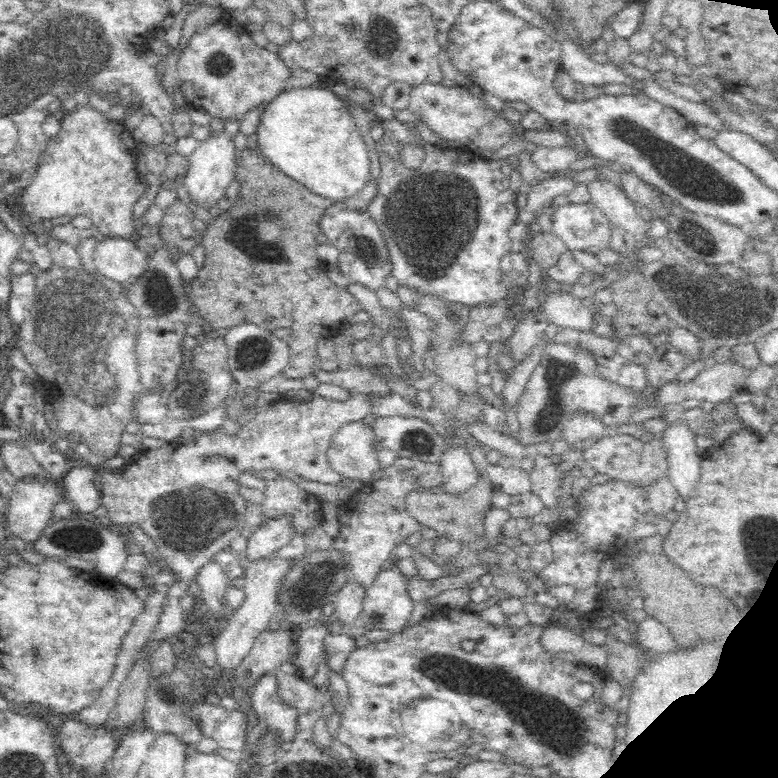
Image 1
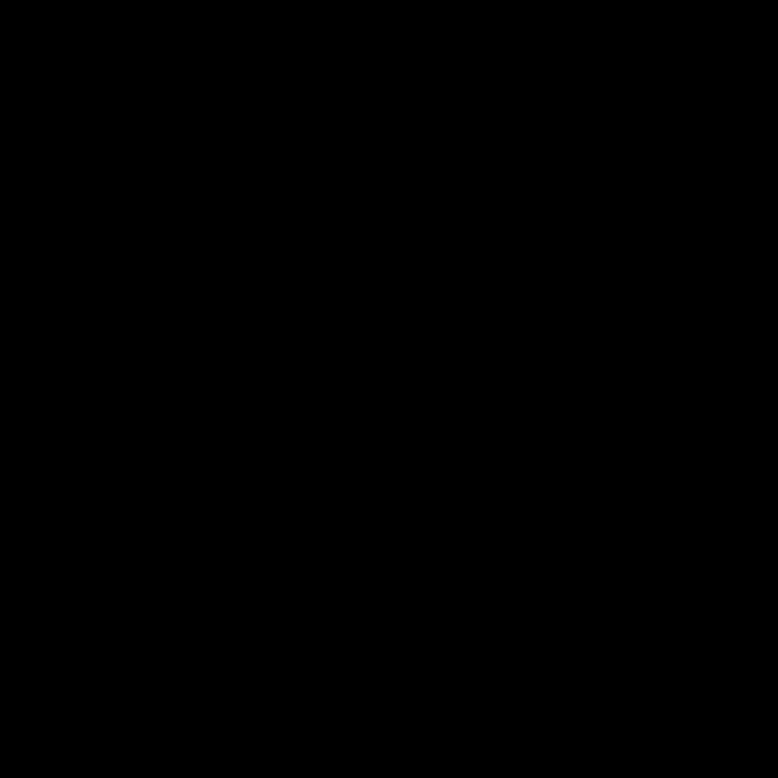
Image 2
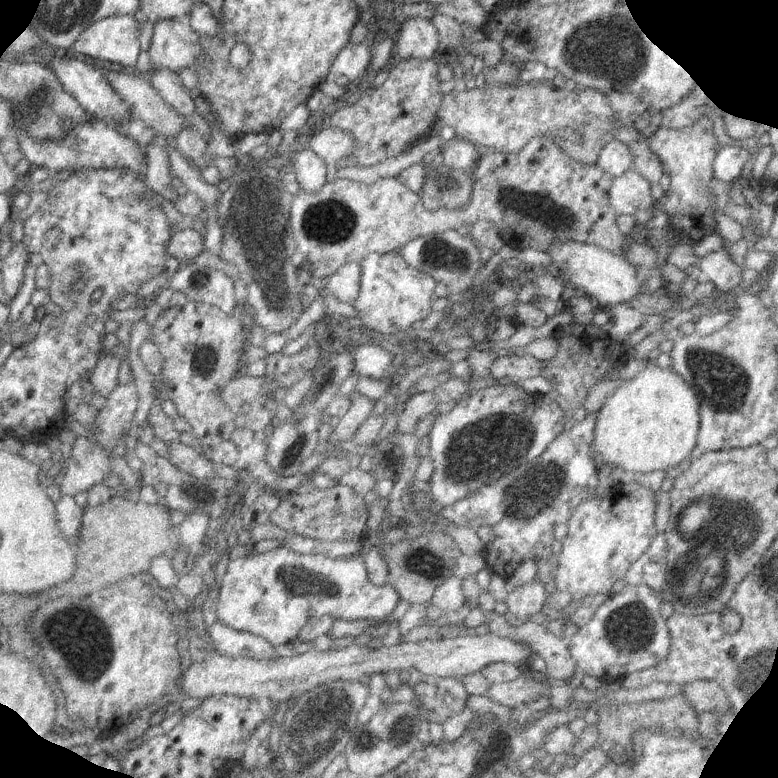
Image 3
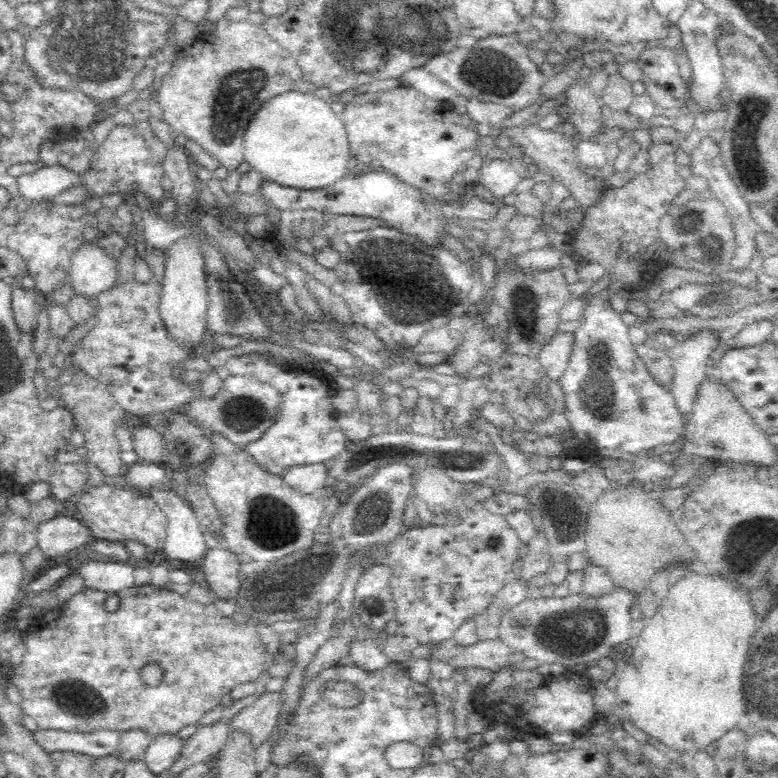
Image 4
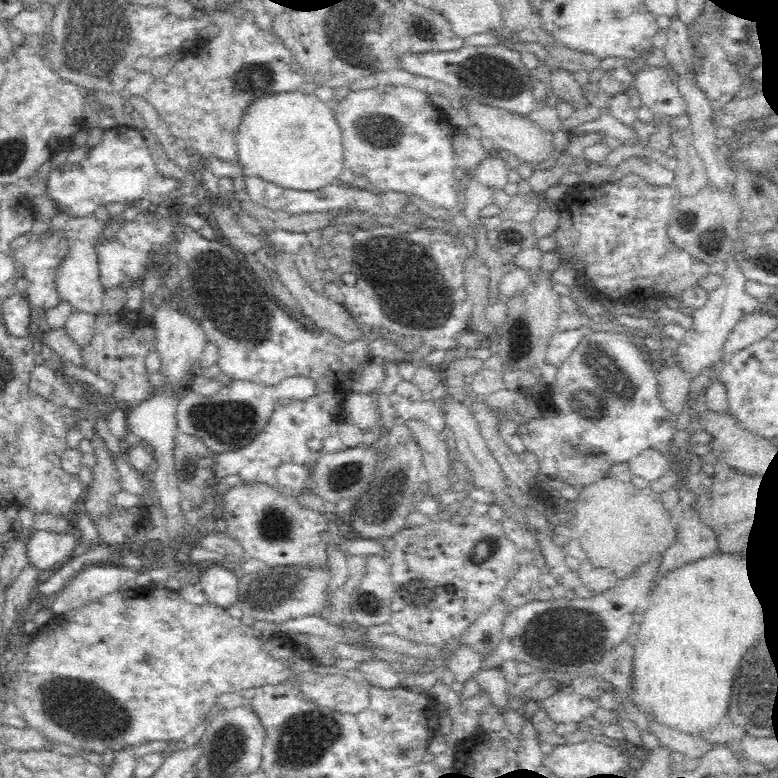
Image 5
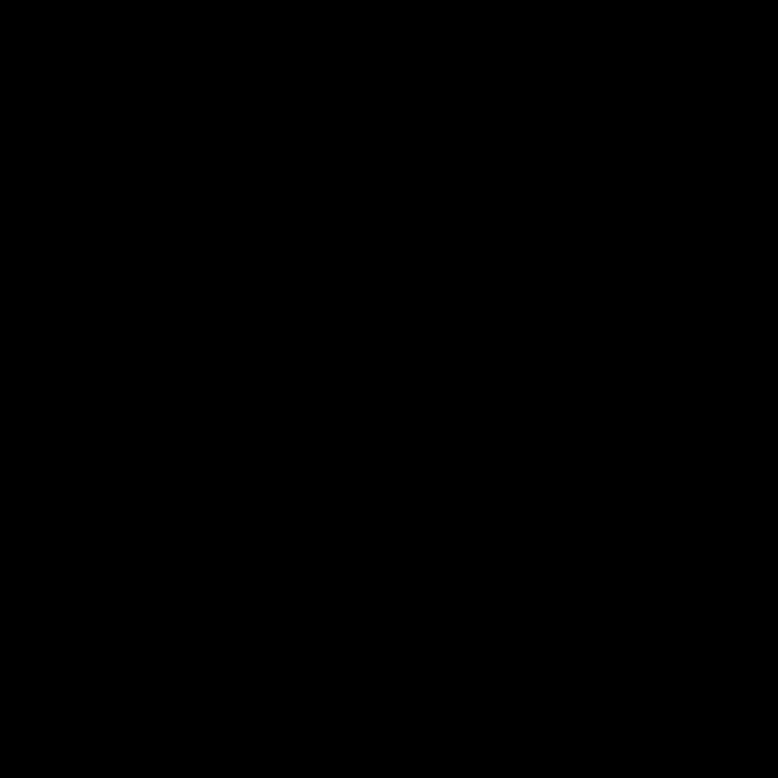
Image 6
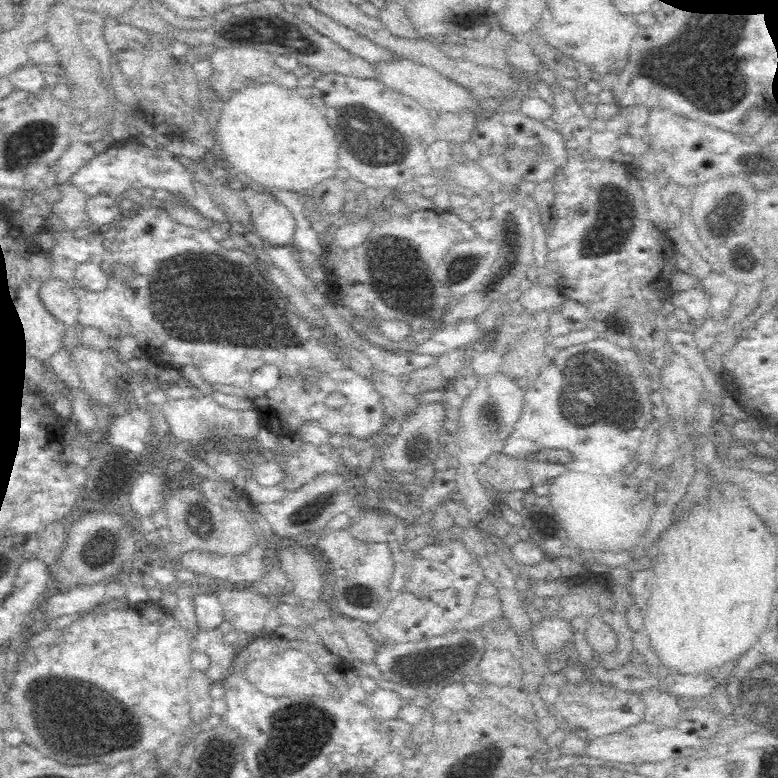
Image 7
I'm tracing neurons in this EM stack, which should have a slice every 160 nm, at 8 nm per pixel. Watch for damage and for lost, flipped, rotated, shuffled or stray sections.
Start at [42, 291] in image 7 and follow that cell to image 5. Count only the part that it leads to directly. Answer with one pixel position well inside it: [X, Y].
[77, 279]

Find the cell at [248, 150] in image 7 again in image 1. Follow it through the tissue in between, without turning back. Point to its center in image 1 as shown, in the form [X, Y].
[310, 135]

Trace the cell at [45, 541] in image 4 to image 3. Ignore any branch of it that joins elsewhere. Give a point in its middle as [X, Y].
[417, 39]

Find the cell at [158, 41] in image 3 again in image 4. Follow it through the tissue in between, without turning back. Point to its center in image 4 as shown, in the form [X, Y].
[162, 752]

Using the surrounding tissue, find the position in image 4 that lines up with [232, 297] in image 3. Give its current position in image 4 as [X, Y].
[378, 570]

